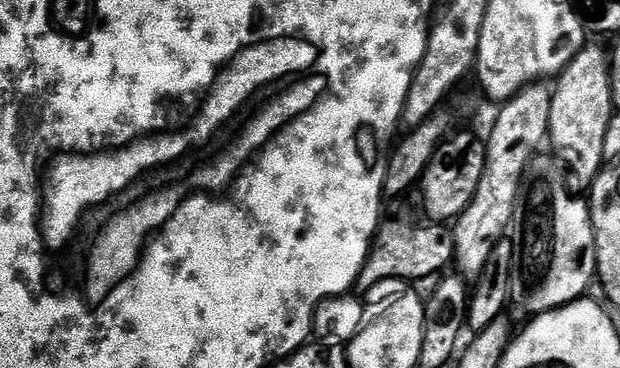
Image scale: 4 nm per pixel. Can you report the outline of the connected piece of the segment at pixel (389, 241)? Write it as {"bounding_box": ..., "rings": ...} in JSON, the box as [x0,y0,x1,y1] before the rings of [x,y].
{"bounding_box":[356,221,454,291],"rings":[[[382,221],[373,239],[369,259],[357,277],[356,289],[369,291],[383,281],[393,279],[414,280],[429,278],[432,274],[440,275],[445,265],[454,261],[454,231],[445,224],[424,224],[416,226],[413,222]]]}

